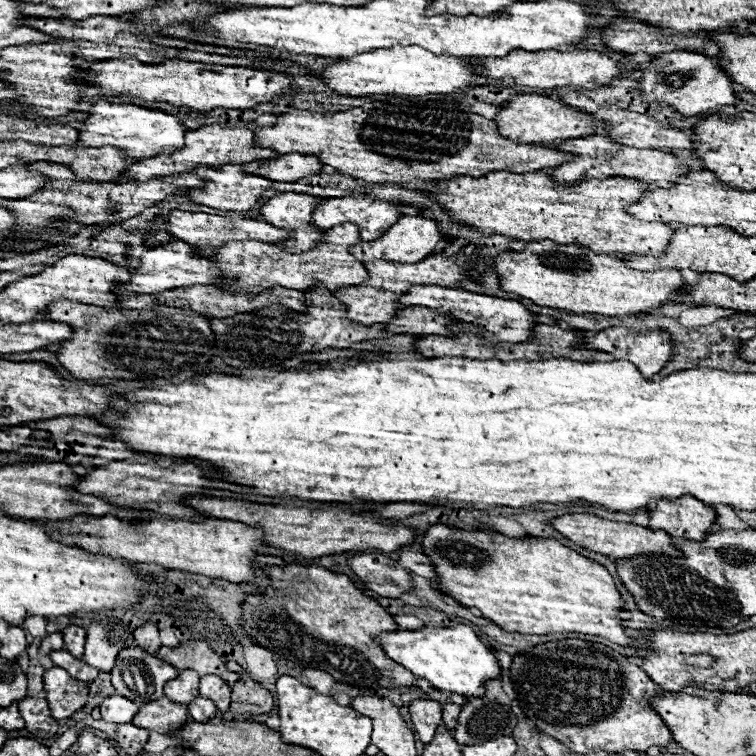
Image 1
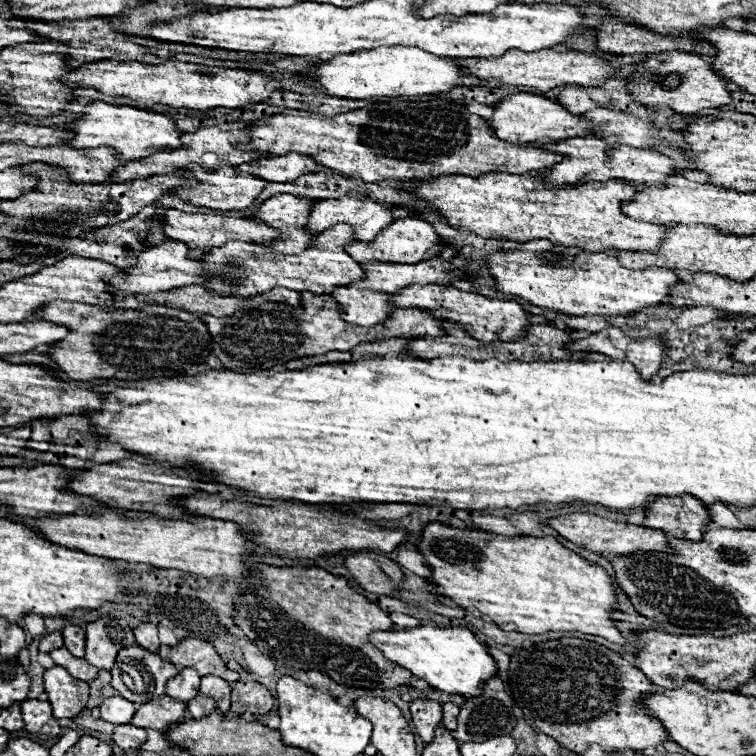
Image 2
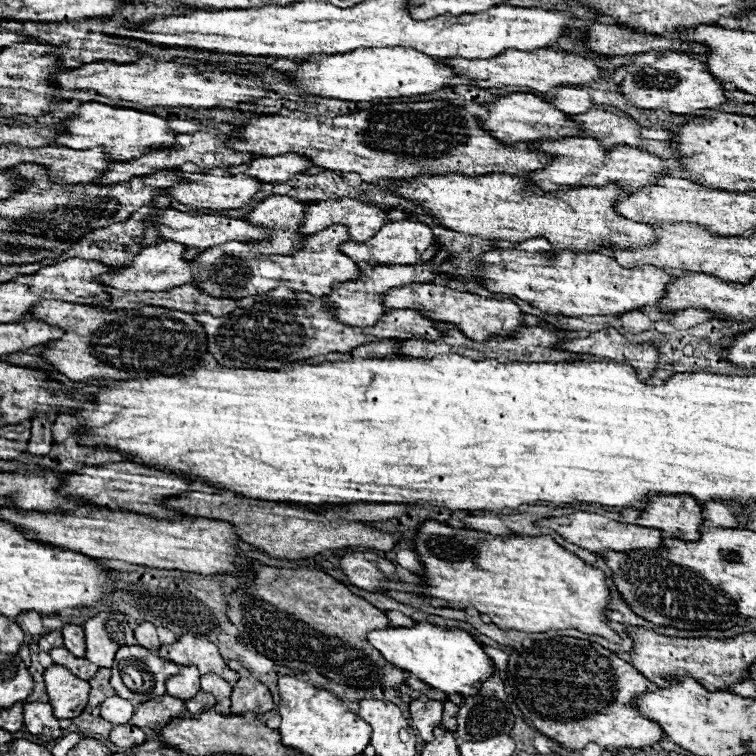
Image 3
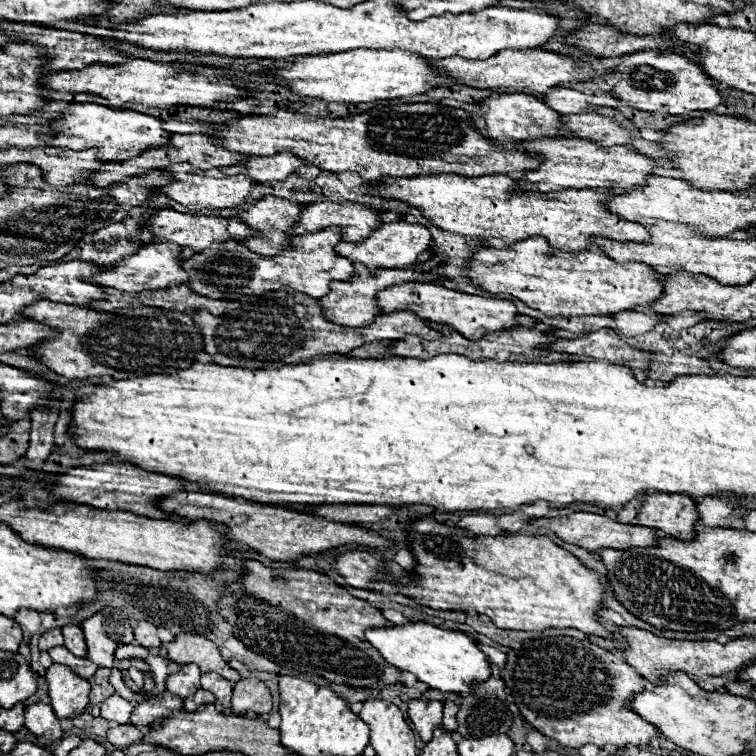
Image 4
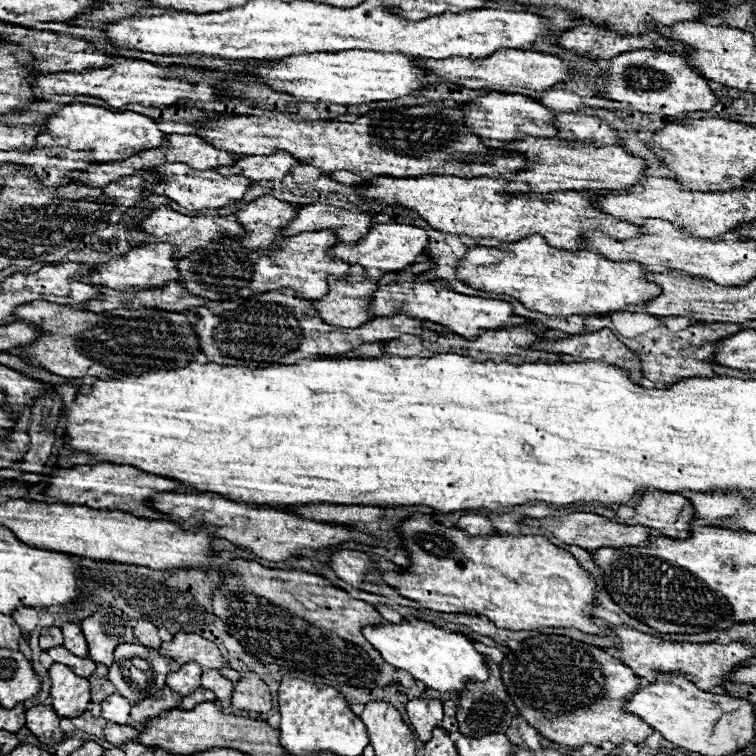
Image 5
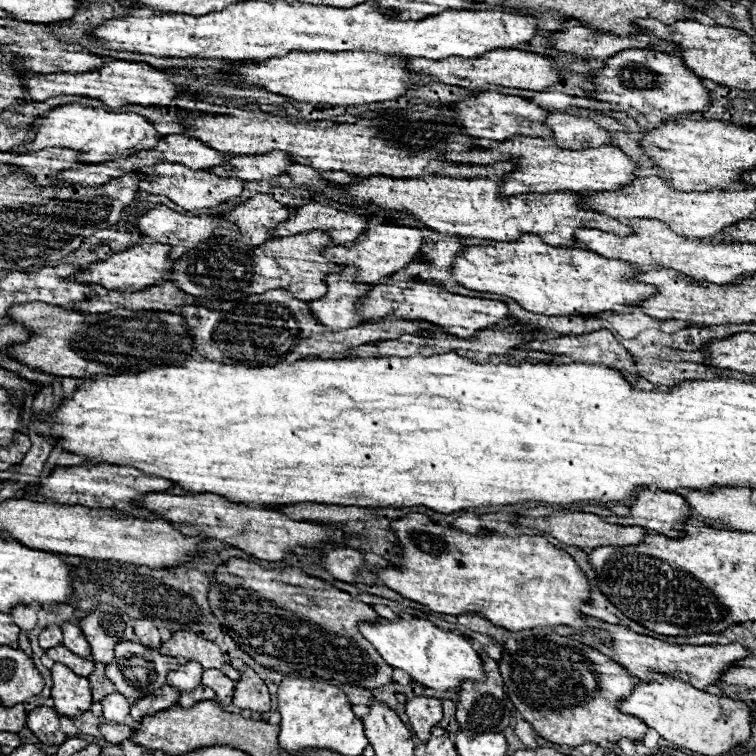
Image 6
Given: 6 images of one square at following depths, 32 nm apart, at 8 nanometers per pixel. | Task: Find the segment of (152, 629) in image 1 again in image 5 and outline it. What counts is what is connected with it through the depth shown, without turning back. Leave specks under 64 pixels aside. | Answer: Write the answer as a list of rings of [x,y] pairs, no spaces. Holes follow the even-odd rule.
[[[138,620],[136,622],[134,636],[138,638],[138,642],[142,646],[148,646],[148,648],[154,648],[154,650],[158,650],[160,644],[162,644],[162,640],[158,638],[158,628],[154,624],[146,622],[146,620]]]

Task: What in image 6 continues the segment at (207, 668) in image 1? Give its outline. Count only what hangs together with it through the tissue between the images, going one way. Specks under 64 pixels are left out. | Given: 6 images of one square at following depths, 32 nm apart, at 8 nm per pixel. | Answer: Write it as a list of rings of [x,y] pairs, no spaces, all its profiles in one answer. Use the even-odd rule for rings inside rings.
[[[174,632],[170,640],[162,642],[160,652],[164,656],[178,658],[180,664],[196,660],[204,668],[218,668],[218,670],[222,670],[232,680],[240,678],[240,672],[234,670],[228,664],[228,660],[222,656],[220,648],[214,642],[204,640],[204,638],[200,638],[200,636],[192,634],[192,632]]]

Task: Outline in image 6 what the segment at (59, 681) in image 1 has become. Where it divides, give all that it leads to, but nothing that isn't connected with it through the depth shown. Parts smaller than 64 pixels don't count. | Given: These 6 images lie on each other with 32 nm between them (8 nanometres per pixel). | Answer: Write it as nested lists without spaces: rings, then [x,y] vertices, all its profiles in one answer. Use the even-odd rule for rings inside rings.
[[[62,664],[52,666],[52,698],[54,698],[54,708],[64,714],[64,716],[80,716],[84,714],[90,704],[92,704],[92,694],[90,694],[90,682],[88,678],[82,678],[70,668]]]

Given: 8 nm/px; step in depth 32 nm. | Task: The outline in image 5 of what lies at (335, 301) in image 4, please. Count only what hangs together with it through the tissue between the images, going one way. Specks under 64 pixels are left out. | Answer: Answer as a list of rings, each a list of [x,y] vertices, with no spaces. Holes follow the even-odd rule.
[[[352,266],[348,276],[328,280],[330,292],[324,298],[314,300],[314,308],[318,308],[318,316],[322,316],[326,324],[334,324],[338,328],[358,328],[370,322],[366,300],[370,300],[376,286],[394,282],[396,278],[398,272],[392,272],[384,274],[378,282],[366,282],[360,266]]]

